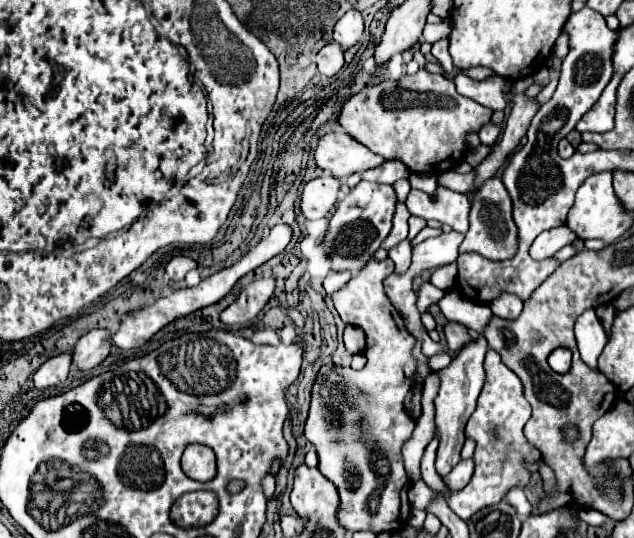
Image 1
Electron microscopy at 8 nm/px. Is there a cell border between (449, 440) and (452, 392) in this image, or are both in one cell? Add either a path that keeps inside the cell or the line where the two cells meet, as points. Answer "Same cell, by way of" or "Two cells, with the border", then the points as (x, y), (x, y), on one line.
Same cell, by way of (448, 416)

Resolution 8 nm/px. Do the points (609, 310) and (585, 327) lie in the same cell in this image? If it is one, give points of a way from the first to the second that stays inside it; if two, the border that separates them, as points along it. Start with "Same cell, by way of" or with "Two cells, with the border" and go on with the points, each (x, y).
Two cells, with the border (595, 309), (596, 314), (598, 315), (598, 318), (600, 319), (602, 326), (604, 327), (604, 330), (608, 333)

